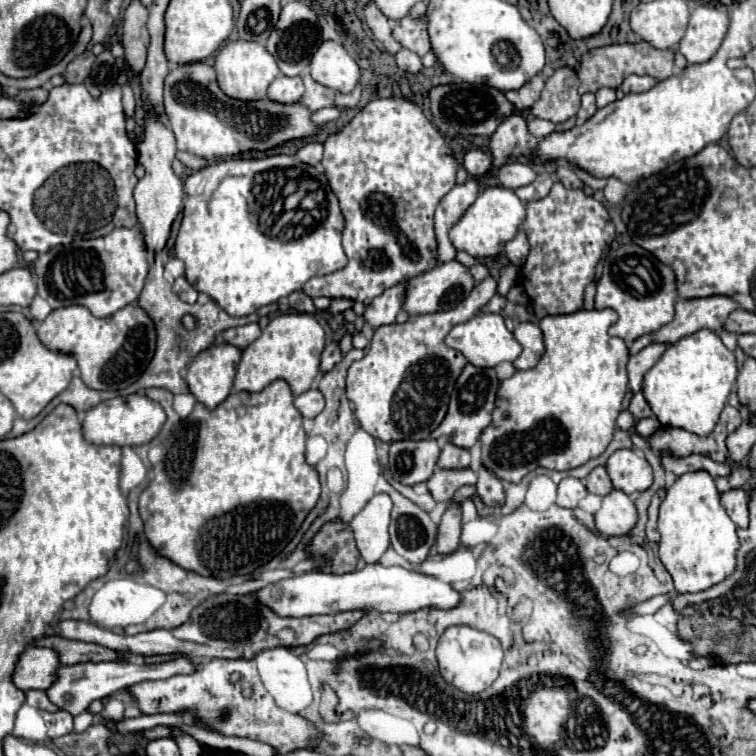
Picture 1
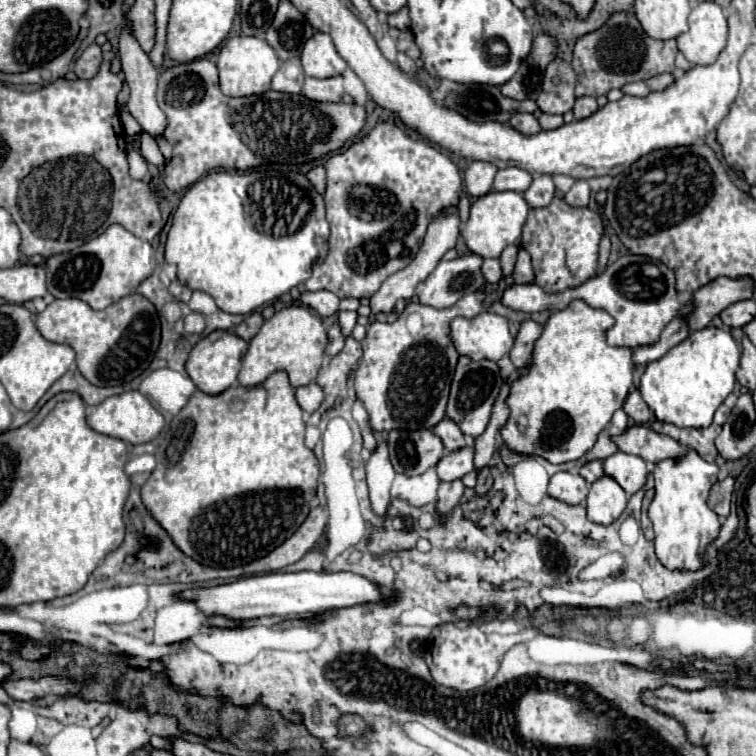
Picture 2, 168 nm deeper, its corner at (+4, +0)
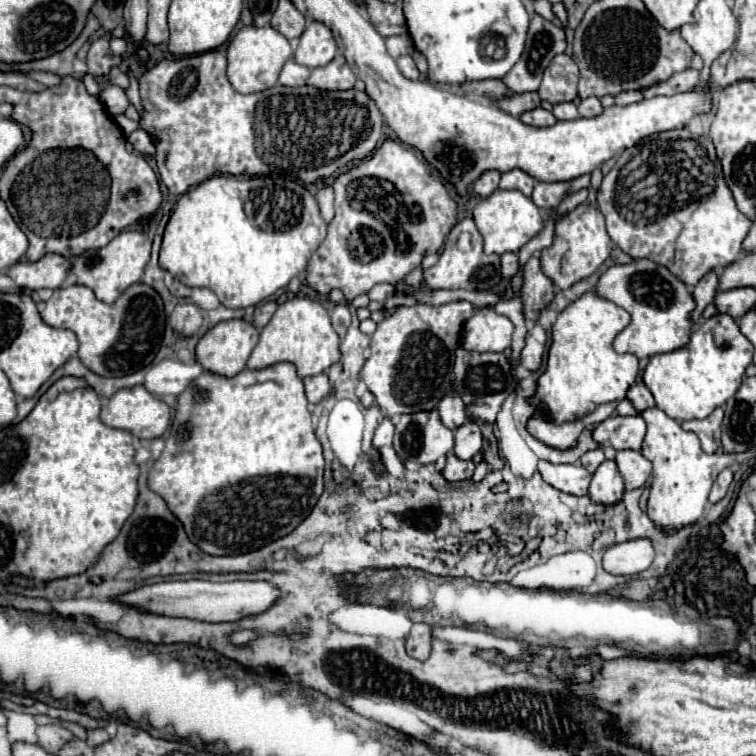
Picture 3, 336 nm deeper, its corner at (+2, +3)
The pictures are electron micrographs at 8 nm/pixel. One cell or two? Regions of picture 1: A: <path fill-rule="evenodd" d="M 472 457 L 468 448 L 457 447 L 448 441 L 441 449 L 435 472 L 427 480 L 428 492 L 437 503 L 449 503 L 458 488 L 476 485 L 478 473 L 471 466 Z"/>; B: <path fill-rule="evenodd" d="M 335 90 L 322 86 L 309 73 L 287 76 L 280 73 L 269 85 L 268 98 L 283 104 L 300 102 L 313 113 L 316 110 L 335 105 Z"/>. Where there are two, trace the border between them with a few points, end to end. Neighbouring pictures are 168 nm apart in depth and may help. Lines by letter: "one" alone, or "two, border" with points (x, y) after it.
A: two, border (437, 467), (453, 468), (469, 467)
B: two, border (302, 75), (303, 92), (300, 101)

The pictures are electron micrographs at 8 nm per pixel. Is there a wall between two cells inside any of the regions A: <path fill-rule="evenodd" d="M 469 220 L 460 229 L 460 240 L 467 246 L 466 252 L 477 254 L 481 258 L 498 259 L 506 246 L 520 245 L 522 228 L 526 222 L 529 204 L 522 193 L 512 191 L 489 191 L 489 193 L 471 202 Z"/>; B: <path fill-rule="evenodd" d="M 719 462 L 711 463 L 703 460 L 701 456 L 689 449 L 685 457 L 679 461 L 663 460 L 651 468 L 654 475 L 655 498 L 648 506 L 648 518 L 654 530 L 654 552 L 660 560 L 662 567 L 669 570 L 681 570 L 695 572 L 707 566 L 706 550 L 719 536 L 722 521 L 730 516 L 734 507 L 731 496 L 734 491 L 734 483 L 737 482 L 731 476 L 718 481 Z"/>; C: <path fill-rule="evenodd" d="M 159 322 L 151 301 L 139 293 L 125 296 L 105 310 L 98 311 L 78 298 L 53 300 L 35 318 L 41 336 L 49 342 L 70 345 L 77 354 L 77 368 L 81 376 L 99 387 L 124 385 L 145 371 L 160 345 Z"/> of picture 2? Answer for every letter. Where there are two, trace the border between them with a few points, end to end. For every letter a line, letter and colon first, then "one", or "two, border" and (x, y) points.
A: one
B: two, border (718, 481), (710, 488), (706, 501), (721, 521)
C: one

